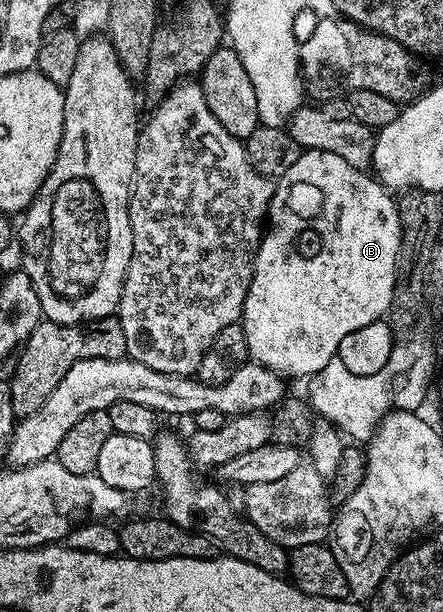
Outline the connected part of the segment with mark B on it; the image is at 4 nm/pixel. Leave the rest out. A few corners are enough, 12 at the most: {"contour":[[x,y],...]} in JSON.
{"contour":[[333,152],[277,179],[240,319],[306,380],[392,304],[397,201]]}

